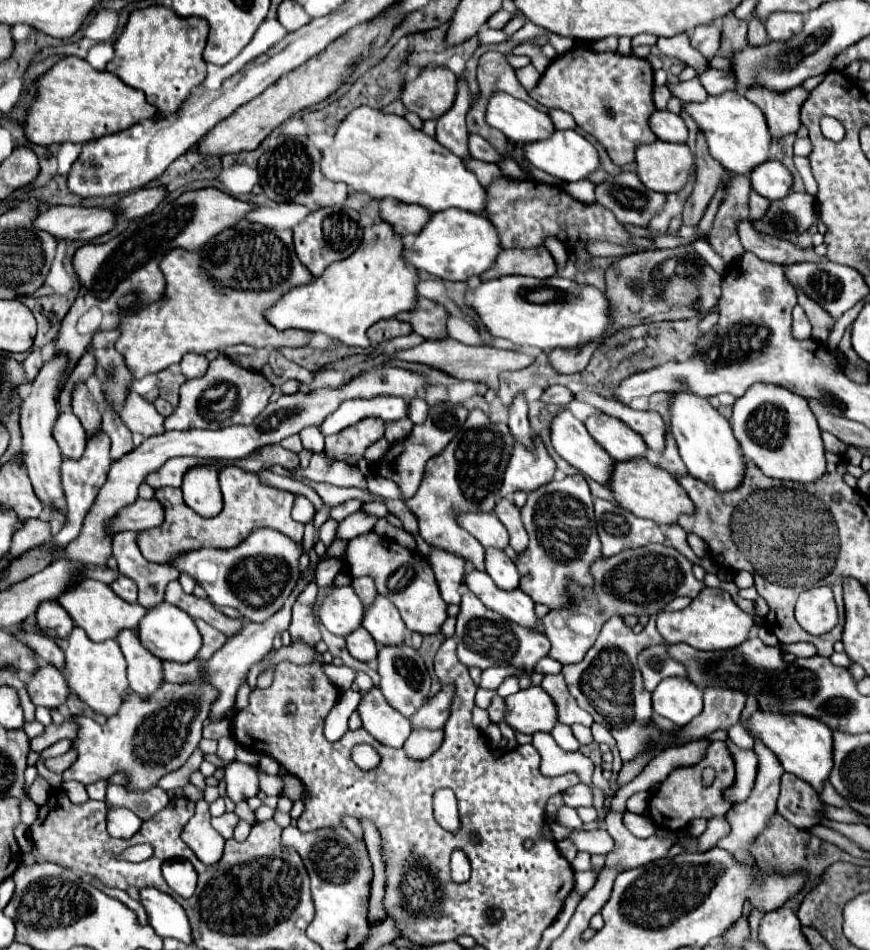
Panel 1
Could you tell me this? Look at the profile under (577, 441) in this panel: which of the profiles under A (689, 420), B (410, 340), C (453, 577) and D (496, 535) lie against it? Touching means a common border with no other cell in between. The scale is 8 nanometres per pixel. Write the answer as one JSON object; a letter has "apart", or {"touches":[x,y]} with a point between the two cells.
{"A":"apart","B":"apart","C":"apart","D":"apart"}

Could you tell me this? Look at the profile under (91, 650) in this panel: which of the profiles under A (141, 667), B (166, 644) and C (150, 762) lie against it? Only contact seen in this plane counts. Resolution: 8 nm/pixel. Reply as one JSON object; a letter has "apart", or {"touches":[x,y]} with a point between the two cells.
{"A":{"touches":[125,662]},"B":"apart","C":{"touches":[119,705]}}

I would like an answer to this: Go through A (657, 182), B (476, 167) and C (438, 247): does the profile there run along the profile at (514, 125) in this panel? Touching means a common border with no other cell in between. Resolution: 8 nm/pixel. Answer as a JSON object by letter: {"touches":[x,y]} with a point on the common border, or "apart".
{"A":"apart","B":"apart","C":"apart"}

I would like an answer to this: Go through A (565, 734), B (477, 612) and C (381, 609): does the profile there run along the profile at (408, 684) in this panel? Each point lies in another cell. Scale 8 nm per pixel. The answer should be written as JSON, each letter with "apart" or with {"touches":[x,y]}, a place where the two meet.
{"A":"apart","B":"apart","C":{"touches":[392,644]}}

